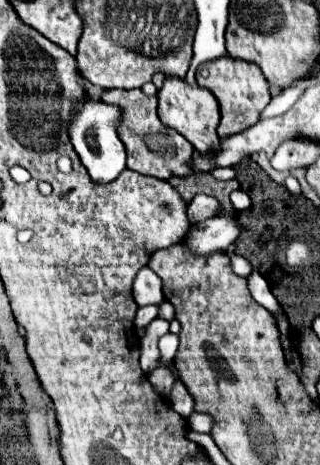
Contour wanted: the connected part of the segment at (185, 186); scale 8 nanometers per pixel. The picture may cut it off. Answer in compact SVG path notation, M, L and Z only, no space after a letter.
M191 173L191 177L171 177L169 183L179 191L179 195L183 197L185 203L189 203L193 199L193 195L197 195L197 193L215 195L219 199L221 207L223 207L221 215L233 213L233 207L231 207L231 201L229 201L229 193L239 189L239 183L235 179L217 181L209 173Z

